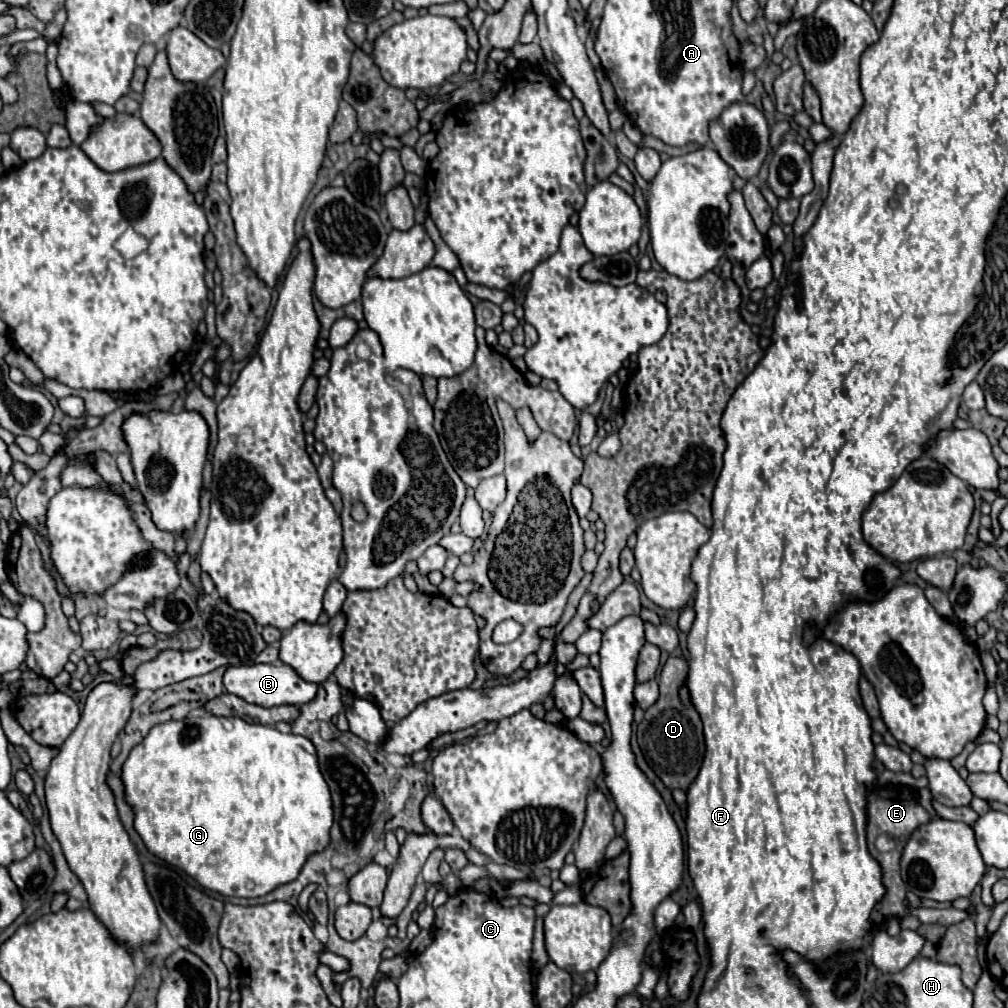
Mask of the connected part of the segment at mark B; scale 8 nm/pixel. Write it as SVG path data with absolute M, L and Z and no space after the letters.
M249 664L249 666L229 666L223 674L223 686L229 694L239 696L241 700L257 706L281 706L281 704L291 704L291 706L301 706L311 702L317 694L317 684L305 682L291 670L287 664Z

